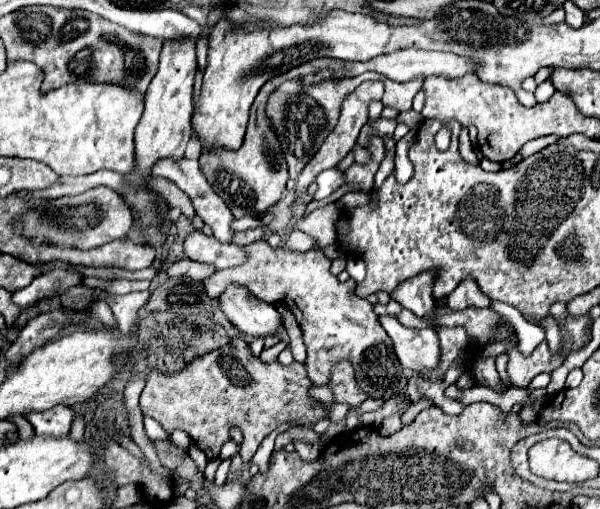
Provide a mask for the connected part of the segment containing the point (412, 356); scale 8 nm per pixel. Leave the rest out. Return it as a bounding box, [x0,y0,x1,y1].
[380,316,440,372]

